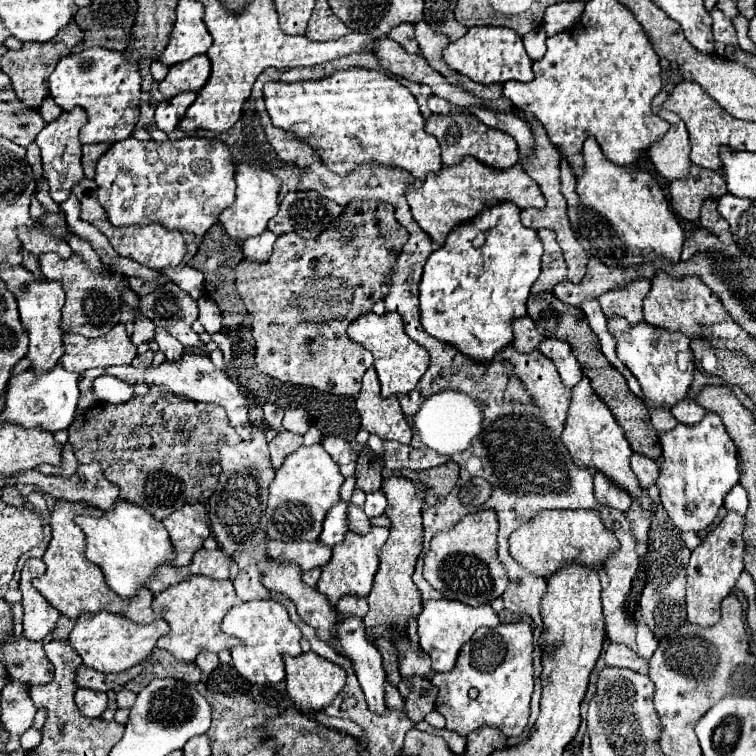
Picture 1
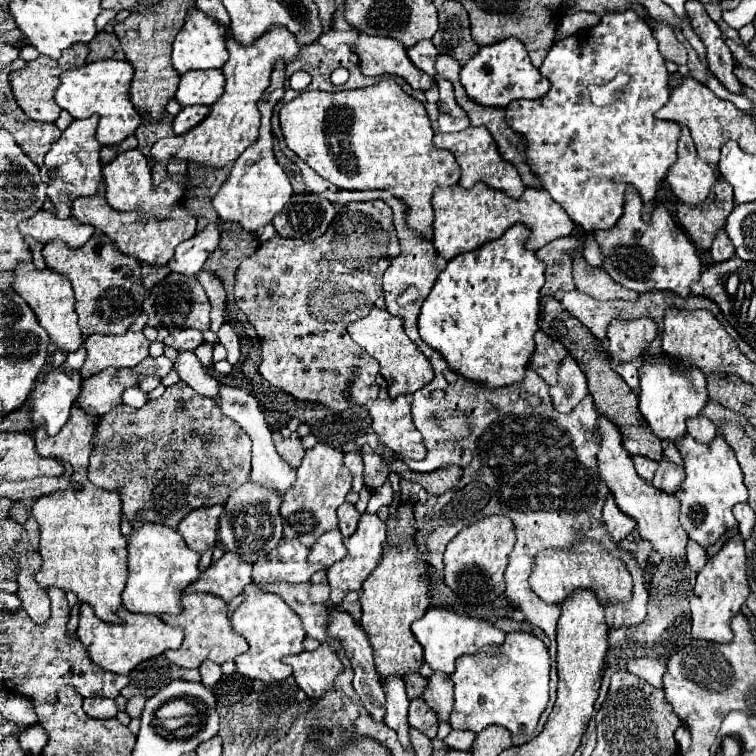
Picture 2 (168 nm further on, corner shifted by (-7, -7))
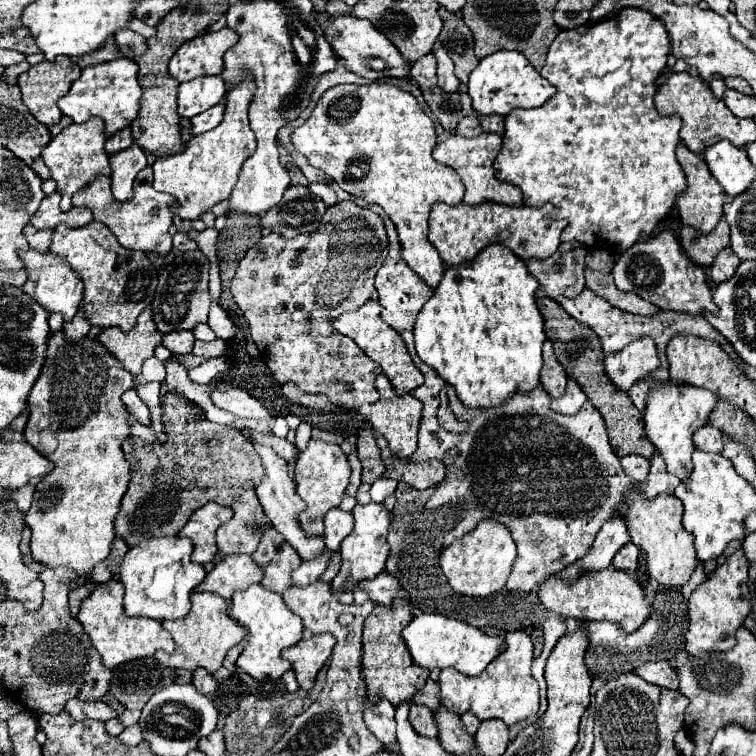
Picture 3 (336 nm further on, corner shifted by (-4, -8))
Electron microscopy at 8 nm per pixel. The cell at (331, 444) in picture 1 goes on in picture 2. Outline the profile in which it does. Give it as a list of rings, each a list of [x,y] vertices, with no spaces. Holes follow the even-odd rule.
[[[345,453],[345,467],[353,475],[353,491],[361,491],[361,487],[363,487],[363,461],[361,461],[361,453]]]

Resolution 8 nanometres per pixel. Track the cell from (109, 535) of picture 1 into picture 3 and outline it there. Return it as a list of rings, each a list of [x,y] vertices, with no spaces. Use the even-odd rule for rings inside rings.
[[[164,536],[156,540],[144,540],[136,548],[130,548],[122,561],[114,567],[119,574],[126,594],[124,608],[130,616],[146,616],[154,620],[178,620],[190,612],[190,594],[204,580],[206,570],[190,560],[190,540],[180,536]]]

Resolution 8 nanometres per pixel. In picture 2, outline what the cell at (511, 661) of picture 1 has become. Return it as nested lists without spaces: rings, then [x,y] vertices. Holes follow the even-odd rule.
[[[507,633],[505,643],[499,647],[483,647],[475,655],[463,655],[457,659],[457,669],[451,675],[455,683],[455,703],[449,717],[453,729],[481,733],[489,725],[501,725],[511,735],[533,735],[537,721],[549,701],[549,651],[545,643],[531,633]]]

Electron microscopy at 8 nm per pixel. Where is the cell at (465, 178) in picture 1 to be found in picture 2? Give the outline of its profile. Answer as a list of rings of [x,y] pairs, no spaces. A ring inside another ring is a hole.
[[[483,181],[475,183],[471,189],[463,189],[459,185],[451,185],[447,189],[437,187],[433,193],[433,211],[433,245],[439,257],[443,257],[445,261],[487,243],[487,239],[503,235],[513,223],[523,223],[531,229],[527,247],[531,247],[533,251],[557,237],[571,235],[575,227],[573,219],[559,207],[559,203],[551,199],[547,191],[527,187],[519,199],[511,199],[507,193],[495,191]]]

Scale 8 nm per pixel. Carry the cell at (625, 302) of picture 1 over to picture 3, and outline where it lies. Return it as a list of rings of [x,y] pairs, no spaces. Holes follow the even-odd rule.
[[[638,338],[632,344],[628,344],[624,352],[606,356],[604,366],[614,386],[622,392],[628,392],[632,384],[644,380],[650,372],[658,370],[660,360],[656,344],[652,338]]]

